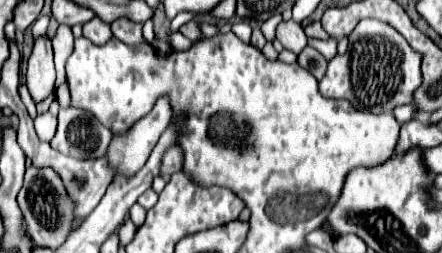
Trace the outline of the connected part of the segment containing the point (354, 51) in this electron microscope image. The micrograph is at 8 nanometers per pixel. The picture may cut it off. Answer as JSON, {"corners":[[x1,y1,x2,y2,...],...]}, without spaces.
{"corners":[[376,19,360,21,348,39,348,51,328,63,320,93,330,99,346,99,358,111,368,113,392,113,394,107,412,103,414,91,422,85,422,53,414,51,394,27]]}

